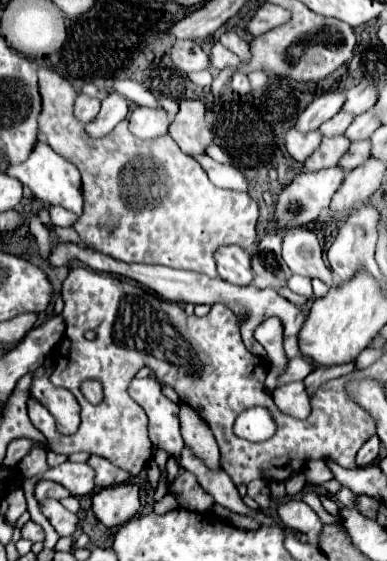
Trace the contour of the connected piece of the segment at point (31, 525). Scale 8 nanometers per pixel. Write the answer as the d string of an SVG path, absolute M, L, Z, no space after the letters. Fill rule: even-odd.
M29 520L29 522L21 528L21 534L23 534L23 538L27 538L27 540L31 540L31 542L41 542L41 540L45 540L43 528L41 528L39 524L35 524L33 520Z

